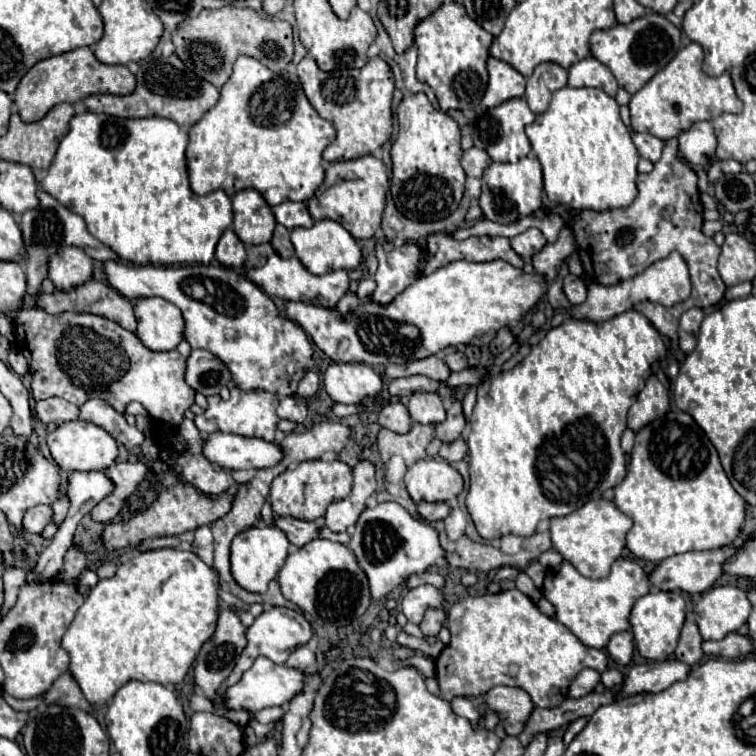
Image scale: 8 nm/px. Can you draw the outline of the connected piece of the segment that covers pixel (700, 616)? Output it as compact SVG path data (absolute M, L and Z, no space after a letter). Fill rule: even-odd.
M715 585L715 587L707 589L701 595L699 603L695 605L695 619L697 619L699 631L705 641L709 641L709 639L717 641L717 639L723 639L727 633L737 631L749 619L749 613L751 613L751 603L749 603L747 595L741 589L731 587L731 585Z

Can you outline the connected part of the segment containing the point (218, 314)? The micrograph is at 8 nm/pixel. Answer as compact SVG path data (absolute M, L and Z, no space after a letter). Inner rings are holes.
M105 261L103 271L107 283L117 289L123 297L137 301L141 297L161 297L177 305L185 319L185 339L189 339L193 349L207 349L215 353L231 371L235 385L241 389L263 389L277 397L293 395L301 377L313 367L313 347L305 331L277 311L275 303L265 295L255 283L247 281L243 275L237 275L227 267L211 265L183 265L183 267L157 267L157 265L139 265L127 267L115 261Z

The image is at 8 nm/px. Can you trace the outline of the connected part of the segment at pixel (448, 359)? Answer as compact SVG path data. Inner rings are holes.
M455 351L455 353L449 353L449 355L441 355L441 359L445 361L445 365L449 367L451 373L457 373L457 371L463 371L463 369L469 367L467 365L467 357L461 351Z

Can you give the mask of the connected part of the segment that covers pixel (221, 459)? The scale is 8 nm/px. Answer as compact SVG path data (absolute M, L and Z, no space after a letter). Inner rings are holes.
M223 431L209 433L201 451L205 459L223 469L265 469L279 463L283 457L277 443Z

